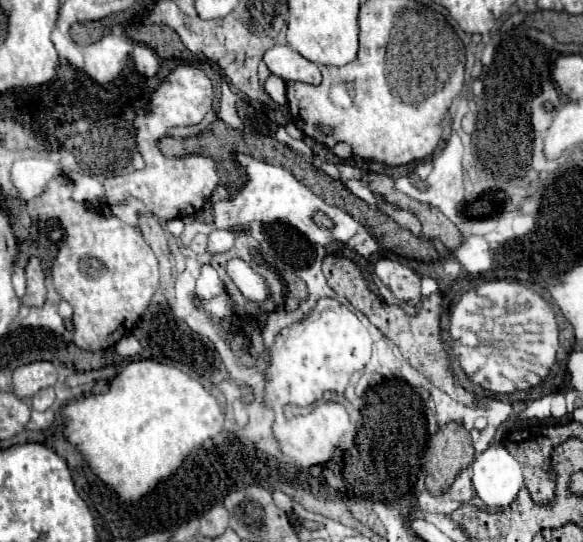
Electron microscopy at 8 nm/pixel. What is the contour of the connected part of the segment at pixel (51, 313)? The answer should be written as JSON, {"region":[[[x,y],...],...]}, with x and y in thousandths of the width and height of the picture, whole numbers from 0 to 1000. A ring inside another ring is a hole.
{"region":[[[77,507],[77,526],[81,526],[81,559],[74,566],[57,566],[50,574],[50,581],[36,592],[39,603],[63,603],[63,607],[84,607],[98,618],[108,618],[111,603],[108,603],[108,589],[98,577],[98,559],[105,555],[105,548],[94,541],[84,507]]]}

